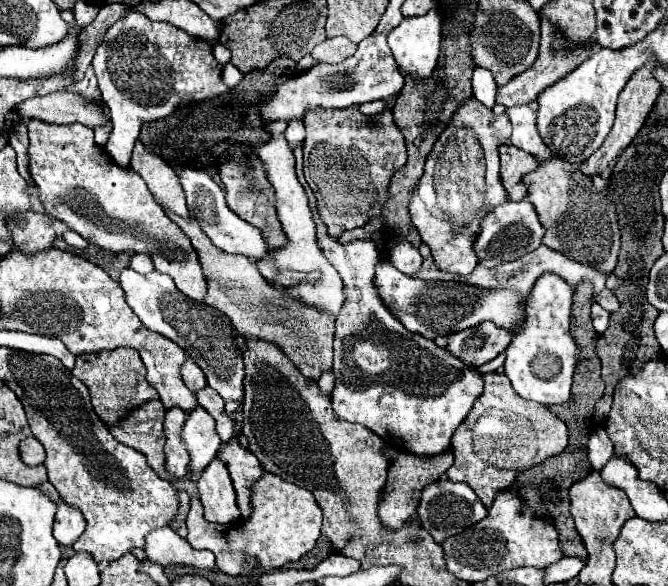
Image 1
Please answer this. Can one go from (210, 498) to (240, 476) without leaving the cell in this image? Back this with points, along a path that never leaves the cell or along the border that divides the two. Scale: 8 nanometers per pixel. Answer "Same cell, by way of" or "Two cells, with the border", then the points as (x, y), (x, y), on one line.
Two cells, with the border (216, 457), (222, 459), (227, 465), (227, 470), (235, 489), (235, 500), (241, 513), (241, 520)

